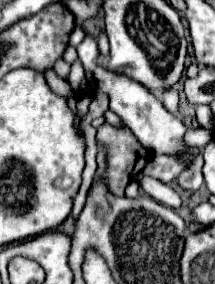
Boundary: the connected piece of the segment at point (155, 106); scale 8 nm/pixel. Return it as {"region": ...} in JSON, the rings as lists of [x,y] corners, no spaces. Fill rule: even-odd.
{"region":[[[86,32],[84,40],[78,44],[76,50],[78,50],[78,58],[80,58],[82,66],[84,66],[86,80],[90,84],[90,88],[96,90],[96,92],[104,92],[110,98],[110,110],[120,116],[120,120],[134,132],[134,136],[140,140],[140,144],[144,148],[148,148],[152,154],[168,154],[168,156],[182,156],[186,152],[186,146],[182,142],[186,126],[182,124],[182,120],[176,114],[168,112],[164,108],[164,104],[160,102],[160,98],[154,96],[142,84],[138,84],[136,80],[132,80],[132,78],[128,78],[124,74],[112,72],[106,66],[100,66],[96,62],[100,52],[98,52],[98,44],[96,44],[94,36],[90,36]]]}

